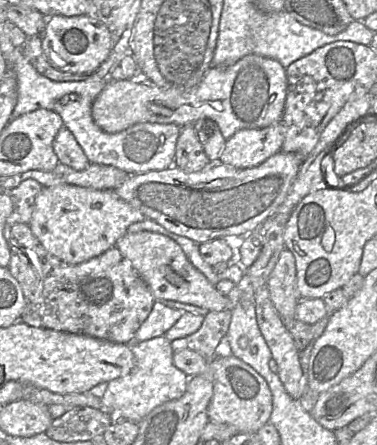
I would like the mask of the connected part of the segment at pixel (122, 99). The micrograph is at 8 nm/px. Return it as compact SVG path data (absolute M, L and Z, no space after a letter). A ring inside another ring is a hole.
M248 54L232 65L211 67L194 88L184 92L163 89L149 82L110 80L93 101L92 118L97 126L108 133L123 131L137 123L175 124L183 127L199 119L208 118L217 123L223 137L228 140L241 129L260 129L282 122L286 95L286 68L276 59Z

